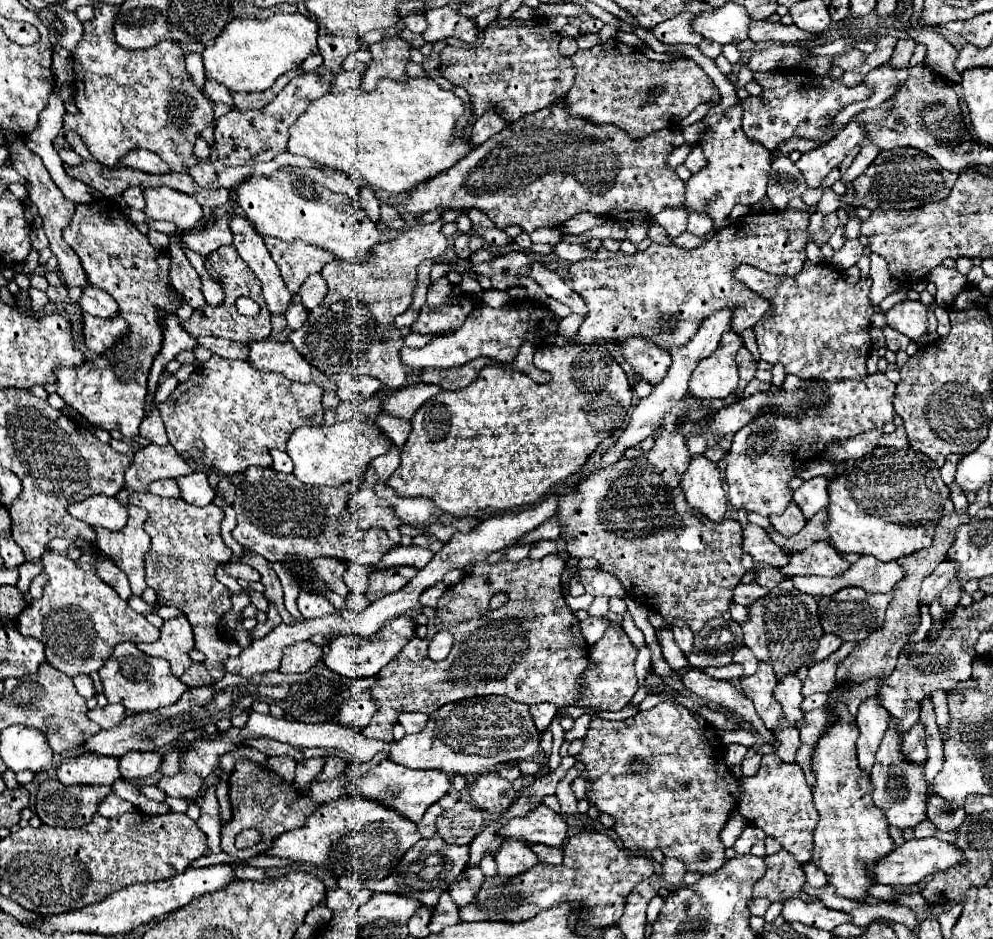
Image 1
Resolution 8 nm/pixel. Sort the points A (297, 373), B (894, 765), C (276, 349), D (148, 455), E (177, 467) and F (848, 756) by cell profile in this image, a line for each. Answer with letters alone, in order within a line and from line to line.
A C
B
D E
F

